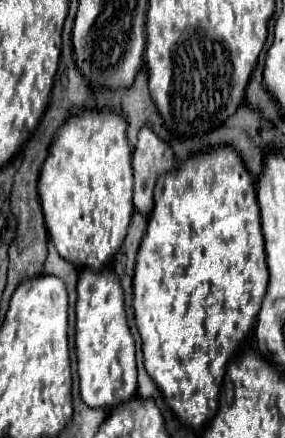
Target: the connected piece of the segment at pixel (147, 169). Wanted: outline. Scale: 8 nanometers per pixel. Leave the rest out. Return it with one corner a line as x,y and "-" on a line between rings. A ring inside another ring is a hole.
149,125
141,127
137,145
133,151
133,173
135,173
135,191
133,205
135,211
149,215
153,209
153,187
159,173
173,169
175,157
171,147
159,139

